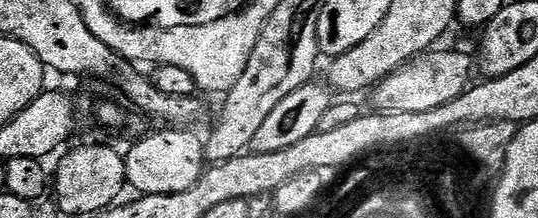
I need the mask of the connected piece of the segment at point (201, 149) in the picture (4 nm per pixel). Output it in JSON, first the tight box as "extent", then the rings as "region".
{"extent":[125,127,207,195],"region":[[[165,127],[162,133],[153,133],[130,147],[125,158],[125,179],[130,190],[138,189],[138,194],[175,195],[179,191],[187,191],[187,187],[195,187],[207,168],[205,146],[202,138],[188,133],[185,127]]]}

